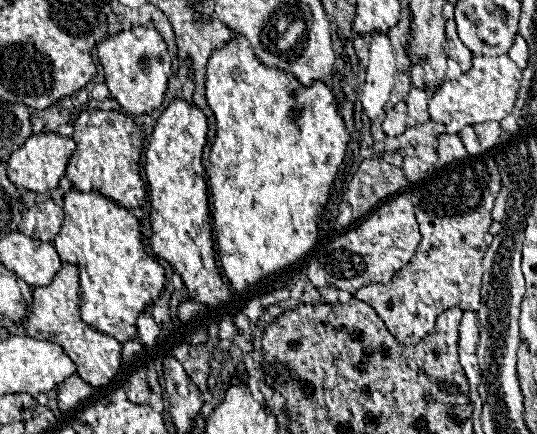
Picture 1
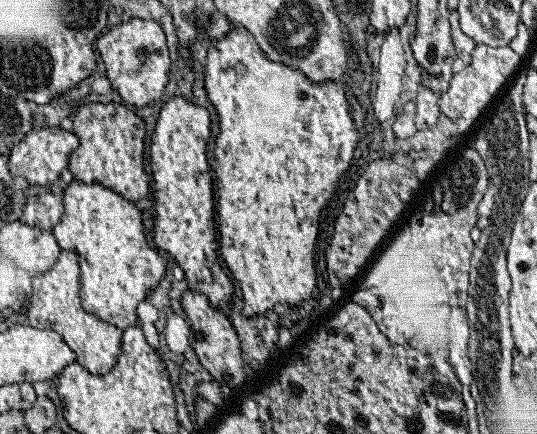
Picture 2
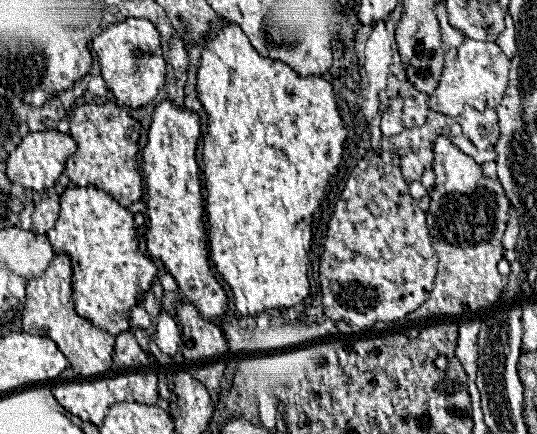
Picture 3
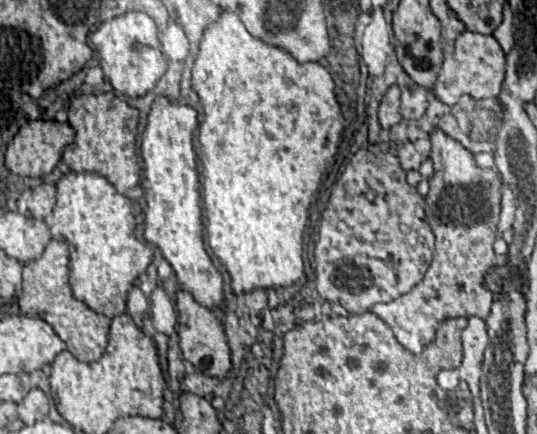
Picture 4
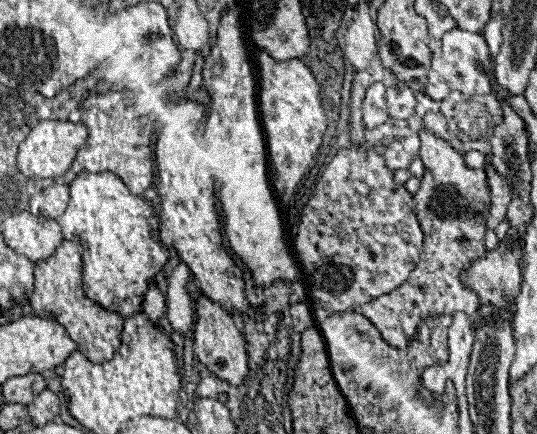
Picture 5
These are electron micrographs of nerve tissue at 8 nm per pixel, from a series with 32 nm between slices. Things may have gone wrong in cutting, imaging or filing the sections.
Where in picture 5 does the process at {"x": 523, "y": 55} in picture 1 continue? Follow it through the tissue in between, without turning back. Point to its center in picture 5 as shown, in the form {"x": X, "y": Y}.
{"x": 492, "y": 32}

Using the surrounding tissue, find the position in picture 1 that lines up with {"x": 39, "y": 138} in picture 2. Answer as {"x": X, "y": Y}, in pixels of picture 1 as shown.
{"x": 38, "y": 143}

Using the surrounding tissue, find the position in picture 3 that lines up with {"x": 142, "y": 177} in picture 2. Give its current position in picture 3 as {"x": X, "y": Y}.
{"x": 134, "y": 181}

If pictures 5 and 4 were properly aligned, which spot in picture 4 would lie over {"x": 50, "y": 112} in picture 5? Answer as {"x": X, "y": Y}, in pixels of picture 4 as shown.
{"x": 37, "y": 111}

